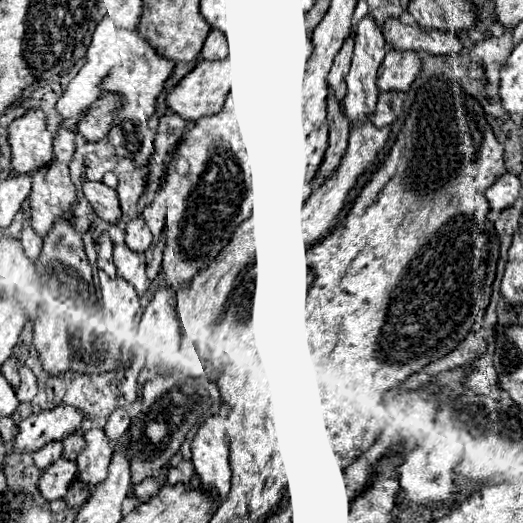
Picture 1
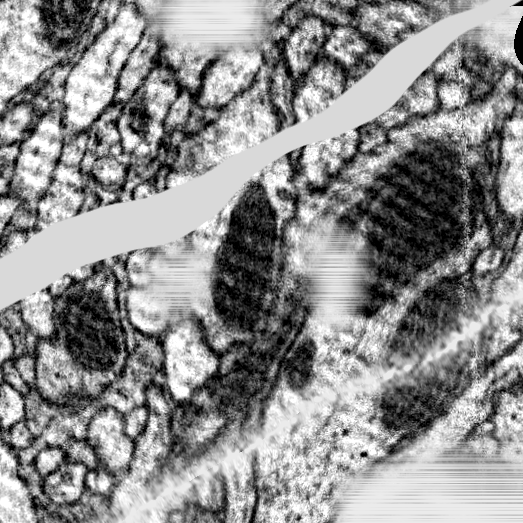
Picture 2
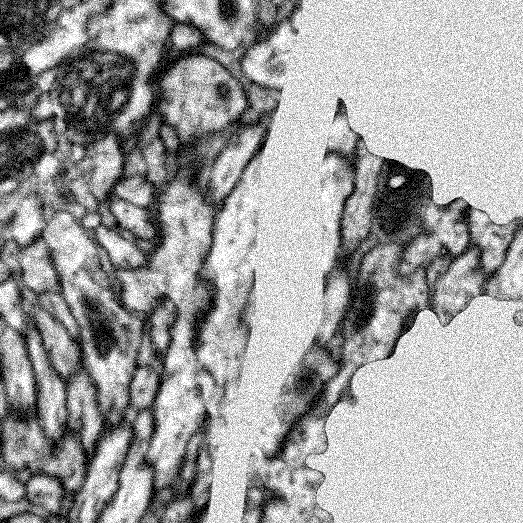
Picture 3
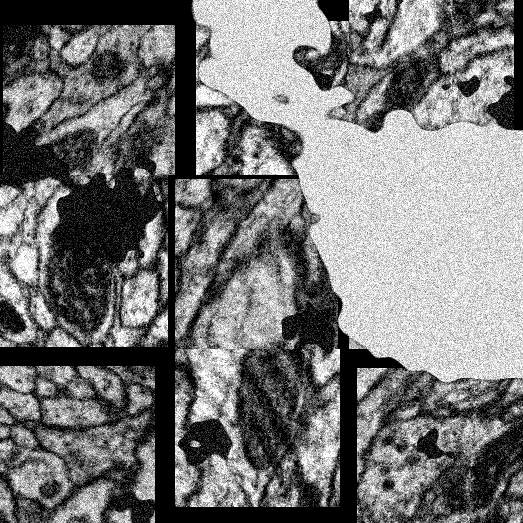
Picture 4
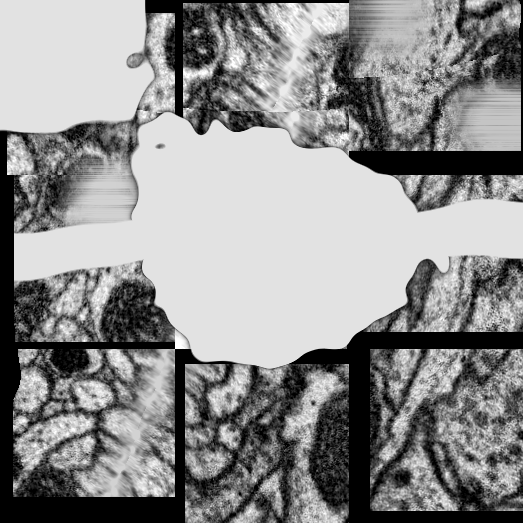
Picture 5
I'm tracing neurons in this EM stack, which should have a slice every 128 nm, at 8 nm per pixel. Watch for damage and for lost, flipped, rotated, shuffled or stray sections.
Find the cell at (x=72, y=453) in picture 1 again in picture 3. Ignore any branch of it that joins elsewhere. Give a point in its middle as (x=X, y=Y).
(x=43, y=490)

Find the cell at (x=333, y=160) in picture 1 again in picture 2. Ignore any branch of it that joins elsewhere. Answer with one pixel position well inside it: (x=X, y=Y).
(x=283, y=90)

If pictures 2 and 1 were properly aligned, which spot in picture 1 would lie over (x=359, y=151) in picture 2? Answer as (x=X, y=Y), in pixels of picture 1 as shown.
(x=383, y=113)

